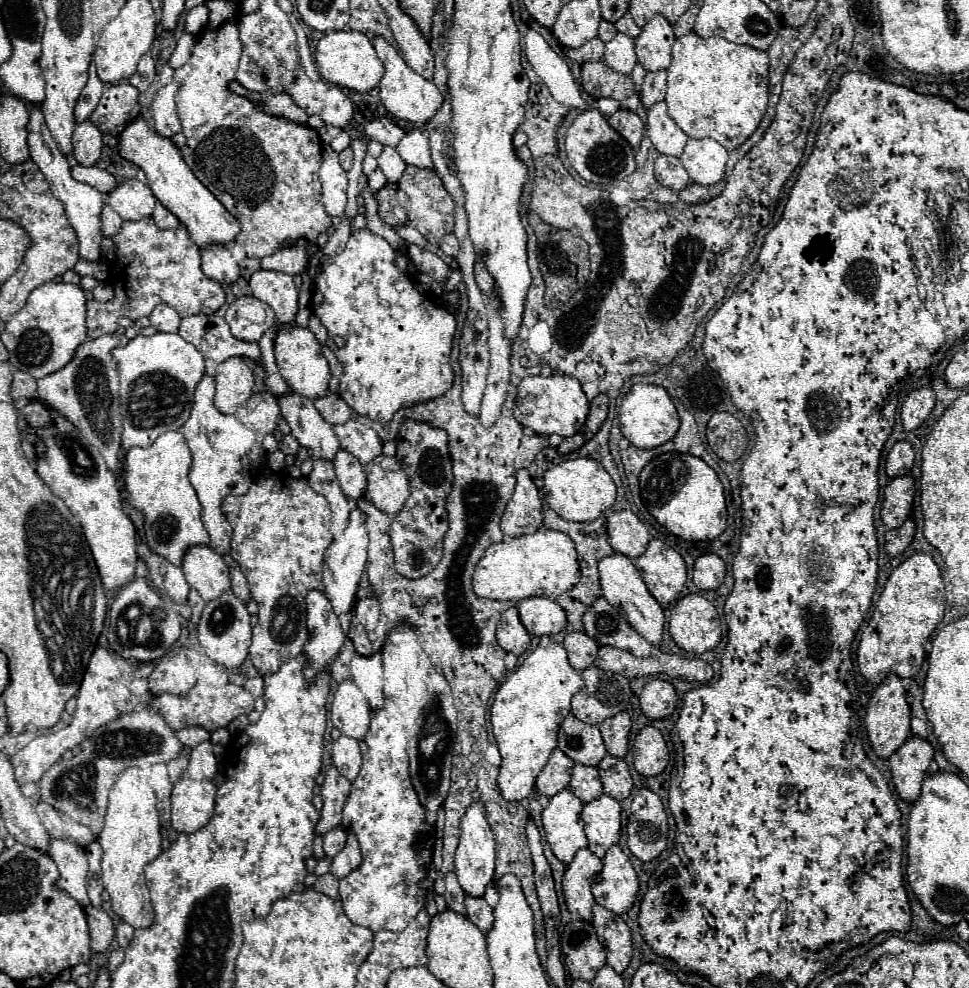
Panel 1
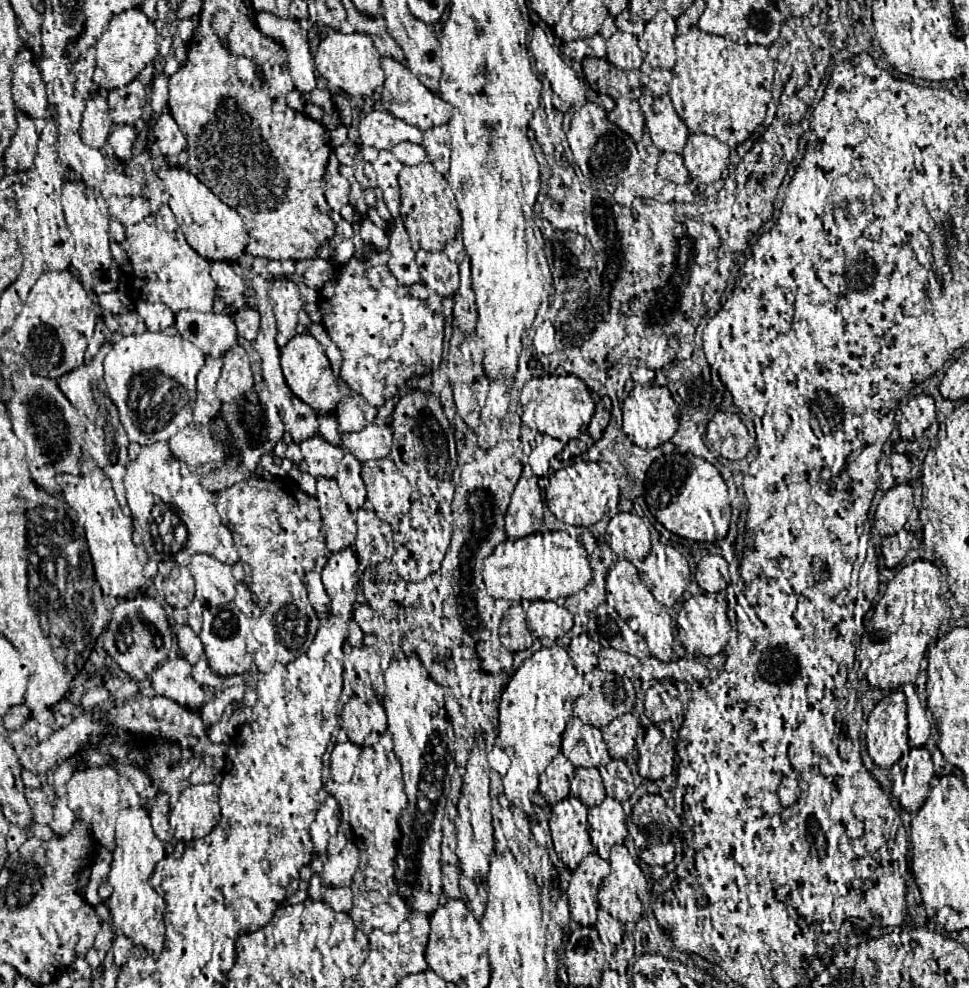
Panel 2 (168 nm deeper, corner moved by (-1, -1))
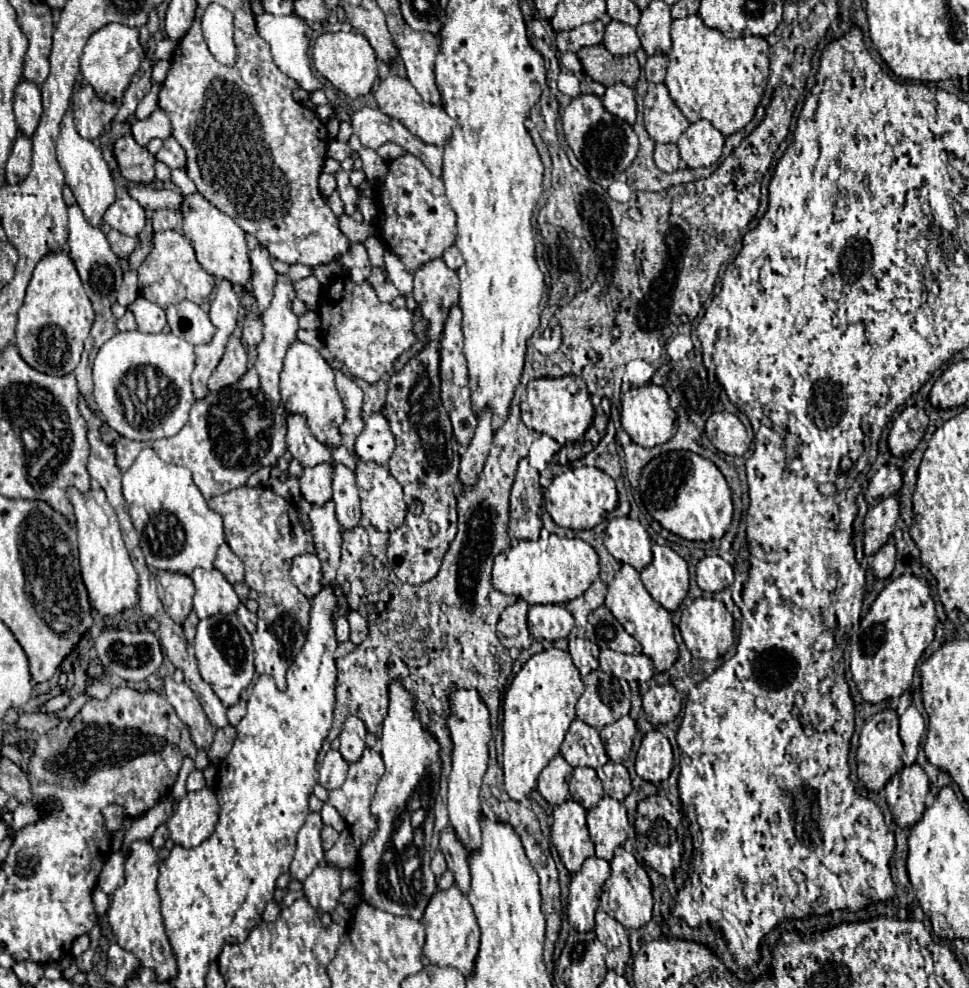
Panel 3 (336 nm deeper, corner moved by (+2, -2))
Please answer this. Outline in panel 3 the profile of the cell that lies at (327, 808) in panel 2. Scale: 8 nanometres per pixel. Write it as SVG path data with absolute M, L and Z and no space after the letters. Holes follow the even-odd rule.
M310 812L306 818L304 826L298 832L298 844L296 844L296 854L290 864L290 874L294 880L306 880L306 876L324 860L324 850L322 850L322 828L324 822L320 818L320 812Z

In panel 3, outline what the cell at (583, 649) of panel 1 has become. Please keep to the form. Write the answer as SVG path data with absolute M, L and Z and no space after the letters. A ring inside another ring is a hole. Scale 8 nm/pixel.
M584 638L572 640L570 642L570 656L582 676L586 676L590 670L598 668L598 646L590 640L584 640Z

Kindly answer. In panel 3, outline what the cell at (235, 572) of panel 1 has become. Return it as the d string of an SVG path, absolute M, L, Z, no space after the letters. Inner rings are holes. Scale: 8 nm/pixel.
M240 602L240 606L238 606L236 614L238 614L240 622L246 626L246 630L252 634L252 632L256 630L256 614L254 614L254 612L250 612L250 610L246 608L246 604L244 604L244 602Z

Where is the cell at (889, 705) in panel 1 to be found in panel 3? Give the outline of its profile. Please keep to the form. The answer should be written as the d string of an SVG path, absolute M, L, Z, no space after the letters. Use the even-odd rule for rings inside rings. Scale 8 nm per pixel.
M882 710L882 712L874 714L872 718L866 720L866 724L860 732L860 744L858 744L858 752L856 752L858 778L864 782L864 786L868 790L874 790L874 792L882 790L884 784L902 768L900 754L904 754L904 748L902 748L900 736L898 736L896 710Z

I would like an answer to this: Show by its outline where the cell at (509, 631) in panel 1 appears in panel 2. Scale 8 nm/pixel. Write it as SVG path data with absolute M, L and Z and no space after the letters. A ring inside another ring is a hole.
M521 605L509 607L509 611L501 621L499 635L501 635L503 647L511 653L529 649L533 645L533 633L525 625L525 611Z

